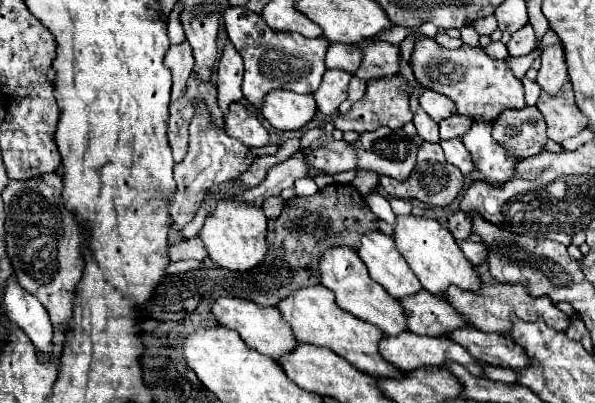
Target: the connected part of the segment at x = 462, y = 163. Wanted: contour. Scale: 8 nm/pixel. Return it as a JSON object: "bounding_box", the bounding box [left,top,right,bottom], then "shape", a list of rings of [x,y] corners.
{"bounding_box":[440,139,474,175],"shape":[[[450,139],[450,141],[440,141],[440,147],[444,149],[444,155],[448,159],[448,163],[456,165],[464,175],[468,175],[474,167],[472,167],[472,159],[468,155],[468,149],[464,147],[462,139]]]}

